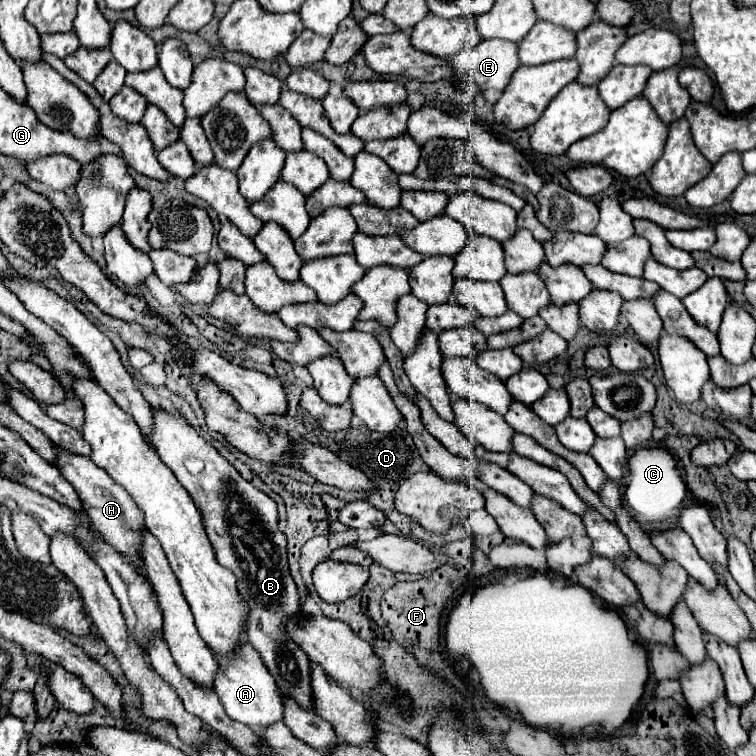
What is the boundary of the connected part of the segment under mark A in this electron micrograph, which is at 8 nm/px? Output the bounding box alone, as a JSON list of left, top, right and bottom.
[216,644,284,732]

